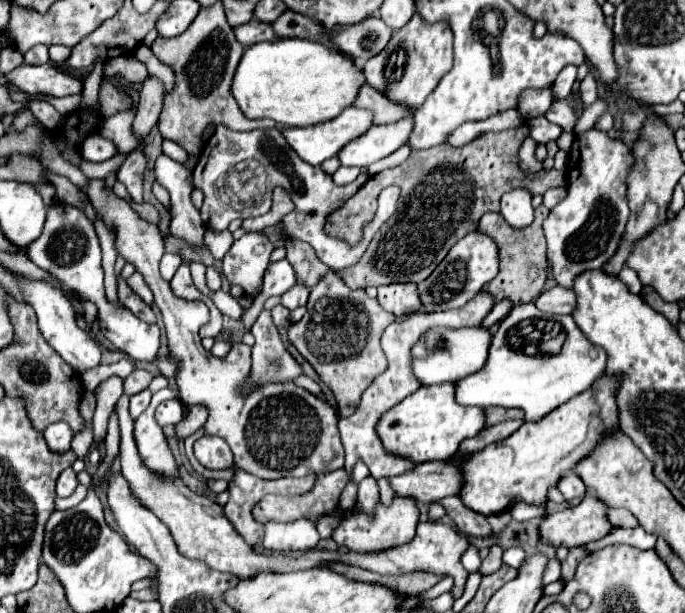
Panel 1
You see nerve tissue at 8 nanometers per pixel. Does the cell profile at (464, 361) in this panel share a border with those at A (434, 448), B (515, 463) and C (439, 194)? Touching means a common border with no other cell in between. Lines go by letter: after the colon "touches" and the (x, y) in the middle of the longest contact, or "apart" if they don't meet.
A: touches (437, 383)
B: apart
C: apart

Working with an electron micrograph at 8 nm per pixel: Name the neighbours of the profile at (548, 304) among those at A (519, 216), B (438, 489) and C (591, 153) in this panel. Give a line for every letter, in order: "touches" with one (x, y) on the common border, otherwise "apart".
A: apart
B: apart
C: touches (565, 287)

